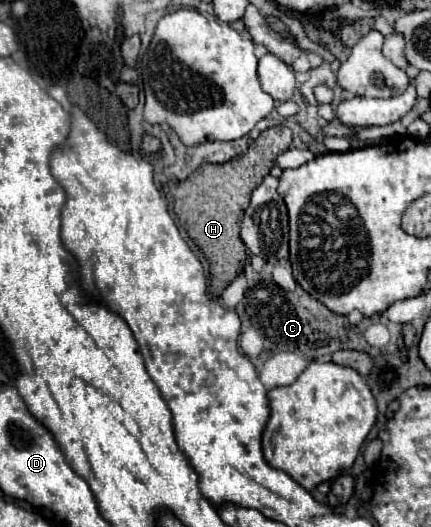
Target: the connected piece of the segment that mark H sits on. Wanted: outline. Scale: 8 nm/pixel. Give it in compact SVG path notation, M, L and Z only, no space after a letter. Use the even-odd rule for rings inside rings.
M274 126L264 130L258 140L252 142L246 154L232 158L222 166L202 164L190 178L184 182L170 182L166 184L166 196L170 200L174 212L180 220L184 220L188 236L196 242L196 246L204 252L210 264L210 294L218 298L224 288L244 270L248 260L244 242L240 240L240 224L244 210L250 204L252 190L270 174L272 166L276 164L278 154L288 150L292 144L292 132L286 126ZM220 206L220 208L218 208Z

